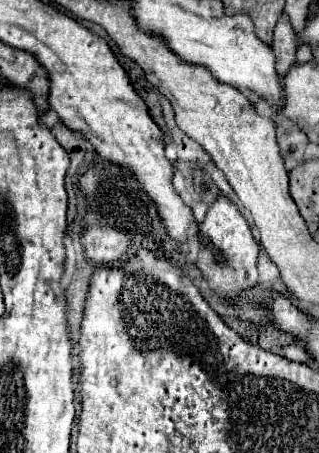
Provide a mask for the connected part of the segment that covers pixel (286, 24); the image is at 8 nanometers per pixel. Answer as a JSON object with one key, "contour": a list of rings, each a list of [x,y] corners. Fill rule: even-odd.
{"contour":[[[282,17],[276,23],[272,49],[274,49],[276,59],[278,59],[278,63],[276,63],[278,73],[284,75],[288,71],[288,67],[296,61],[296,33],[294,33],[294,29],[286,17]]]}

